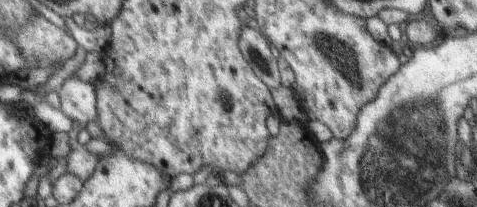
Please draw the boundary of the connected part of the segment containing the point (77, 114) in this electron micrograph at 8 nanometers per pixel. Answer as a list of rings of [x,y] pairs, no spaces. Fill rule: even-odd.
[[[66,78],[57,91],[59,109],[74,123],[80,125],[84,133],[87,125],[97,119],[93,84],[78,78]]]

